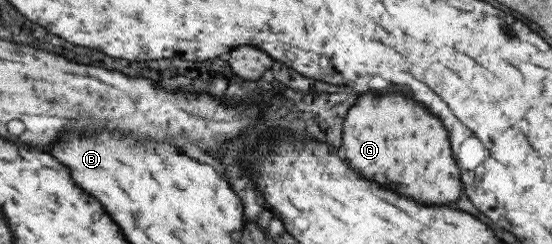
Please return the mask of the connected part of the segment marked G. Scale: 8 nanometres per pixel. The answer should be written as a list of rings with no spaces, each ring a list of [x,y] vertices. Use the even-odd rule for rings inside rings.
[[[364,94],[349,108],[342,124],[342,144],[337,148],[346,164],[366,181],[375,182],[400,196],[411,198],[420,204],[452,206],[461,195],[459,168],[451,156],[446,130],[440,120],[428,114],[420,104],[414,104],[402,96],[376,96]]]

